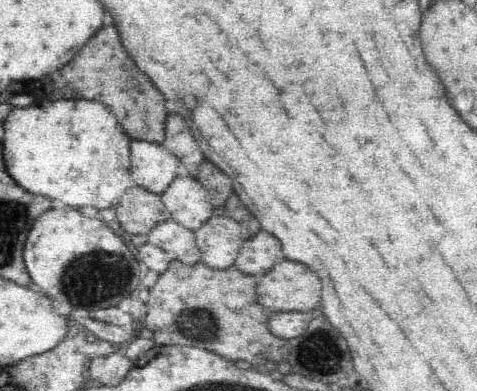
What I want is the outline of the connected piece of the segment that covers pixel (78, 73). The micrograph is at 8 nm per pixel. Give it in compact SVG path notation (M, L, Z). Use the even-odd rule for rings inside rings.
M115 26L101 28L83 46L81 54L77 54L63 70L57 70L57 74L53 74L53 84L49 86L49 90L49 94L55 96L51 100L87 98L103 102L115 114L115 118L121 122L132 140L160 144L164 141L167 122L165 98L129 58L129 54L121 46L121 38Z

